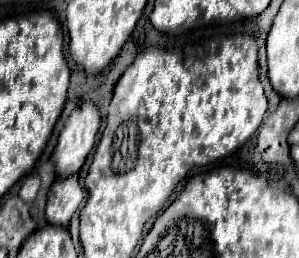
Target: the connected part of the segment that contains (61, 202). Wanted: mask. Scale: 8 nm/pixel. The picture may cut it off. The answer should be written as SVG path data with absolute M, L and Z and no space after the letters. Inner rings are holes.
M67 177L67 179L57 179L51 185L49 199L47 199L47 221L51 225L61 225L67 227L73 213L79 209L81 201L85 197L85 189L79 185L79 177Z

